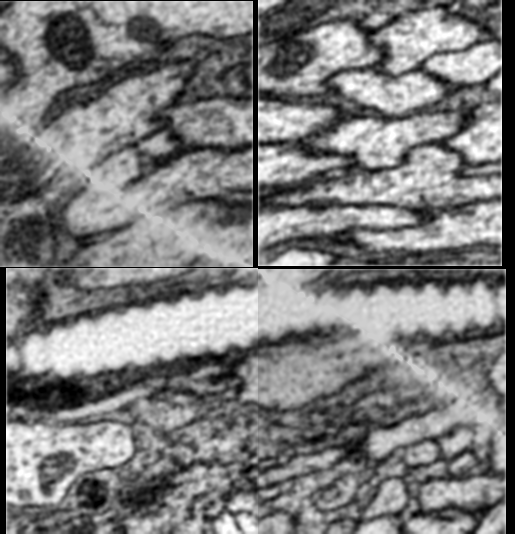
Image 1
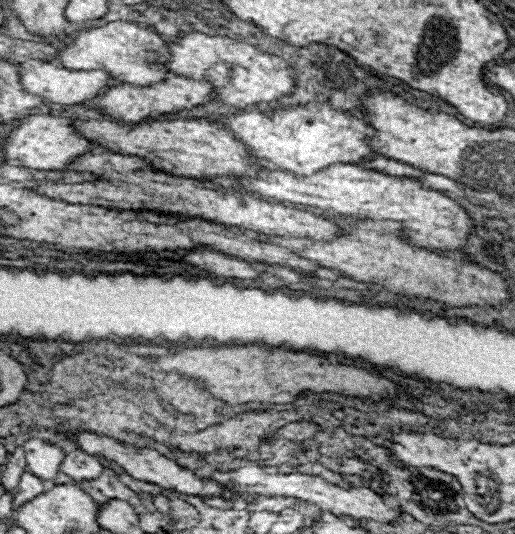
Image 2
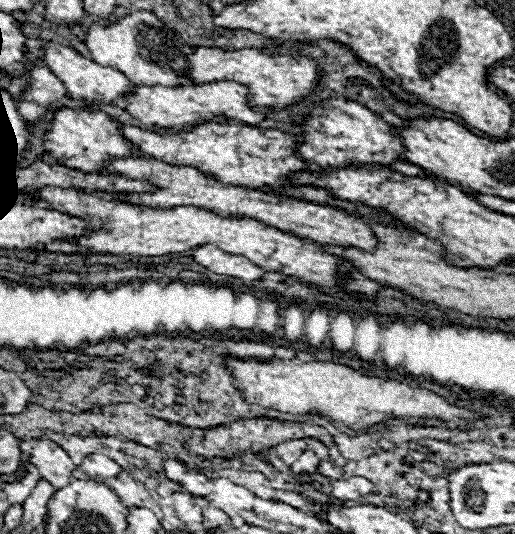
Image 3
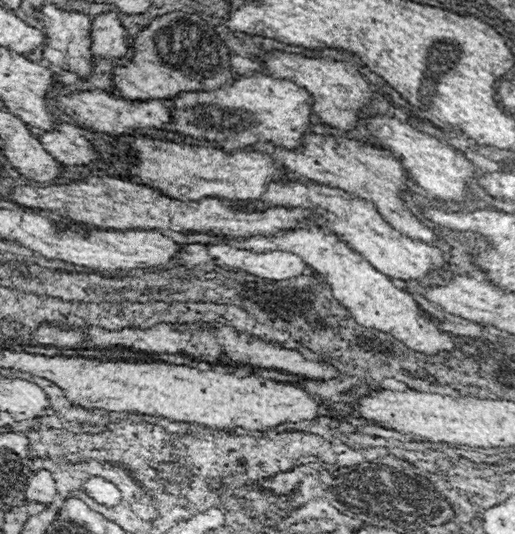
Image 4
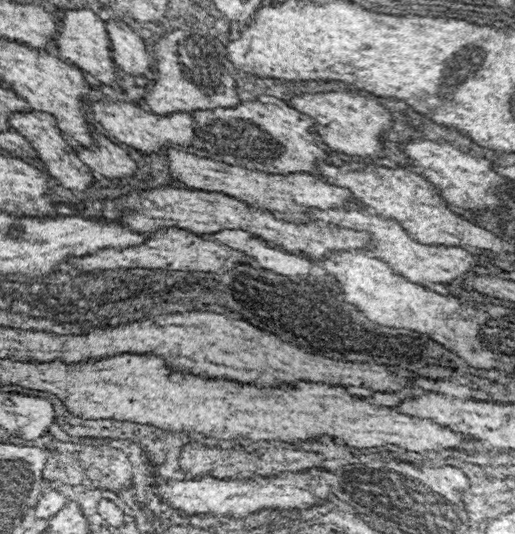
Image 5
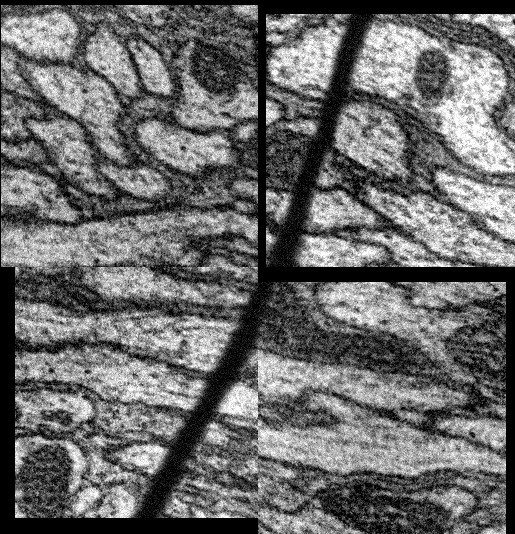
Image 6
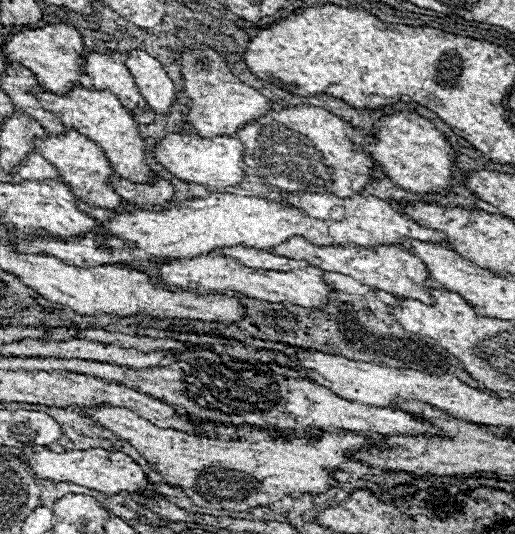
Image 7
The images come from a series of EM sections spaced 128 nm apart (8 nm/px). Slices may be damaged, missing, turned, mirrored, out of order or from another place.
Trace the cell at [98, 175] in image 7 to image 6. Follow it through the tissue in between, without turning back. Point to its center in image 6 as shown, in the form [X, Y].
[65, 140]

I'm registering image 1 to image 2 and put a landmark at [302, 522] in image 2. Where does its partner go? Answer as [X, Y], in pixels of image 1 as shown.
[213, 533]

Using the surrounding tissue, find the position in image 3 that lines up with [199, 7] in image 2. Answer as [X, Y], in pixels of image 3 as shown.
[186, 9]

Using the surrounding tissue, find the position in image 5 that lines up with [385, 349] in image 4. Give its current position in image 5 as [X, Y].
[390, 345]

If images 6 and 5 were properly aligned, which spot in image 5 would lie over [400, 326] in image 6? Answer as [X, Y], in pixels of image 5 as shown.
[432, 321]

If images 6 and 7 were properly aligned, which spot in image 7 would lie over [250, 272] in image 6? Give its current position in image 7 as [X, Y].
[209, 278]

